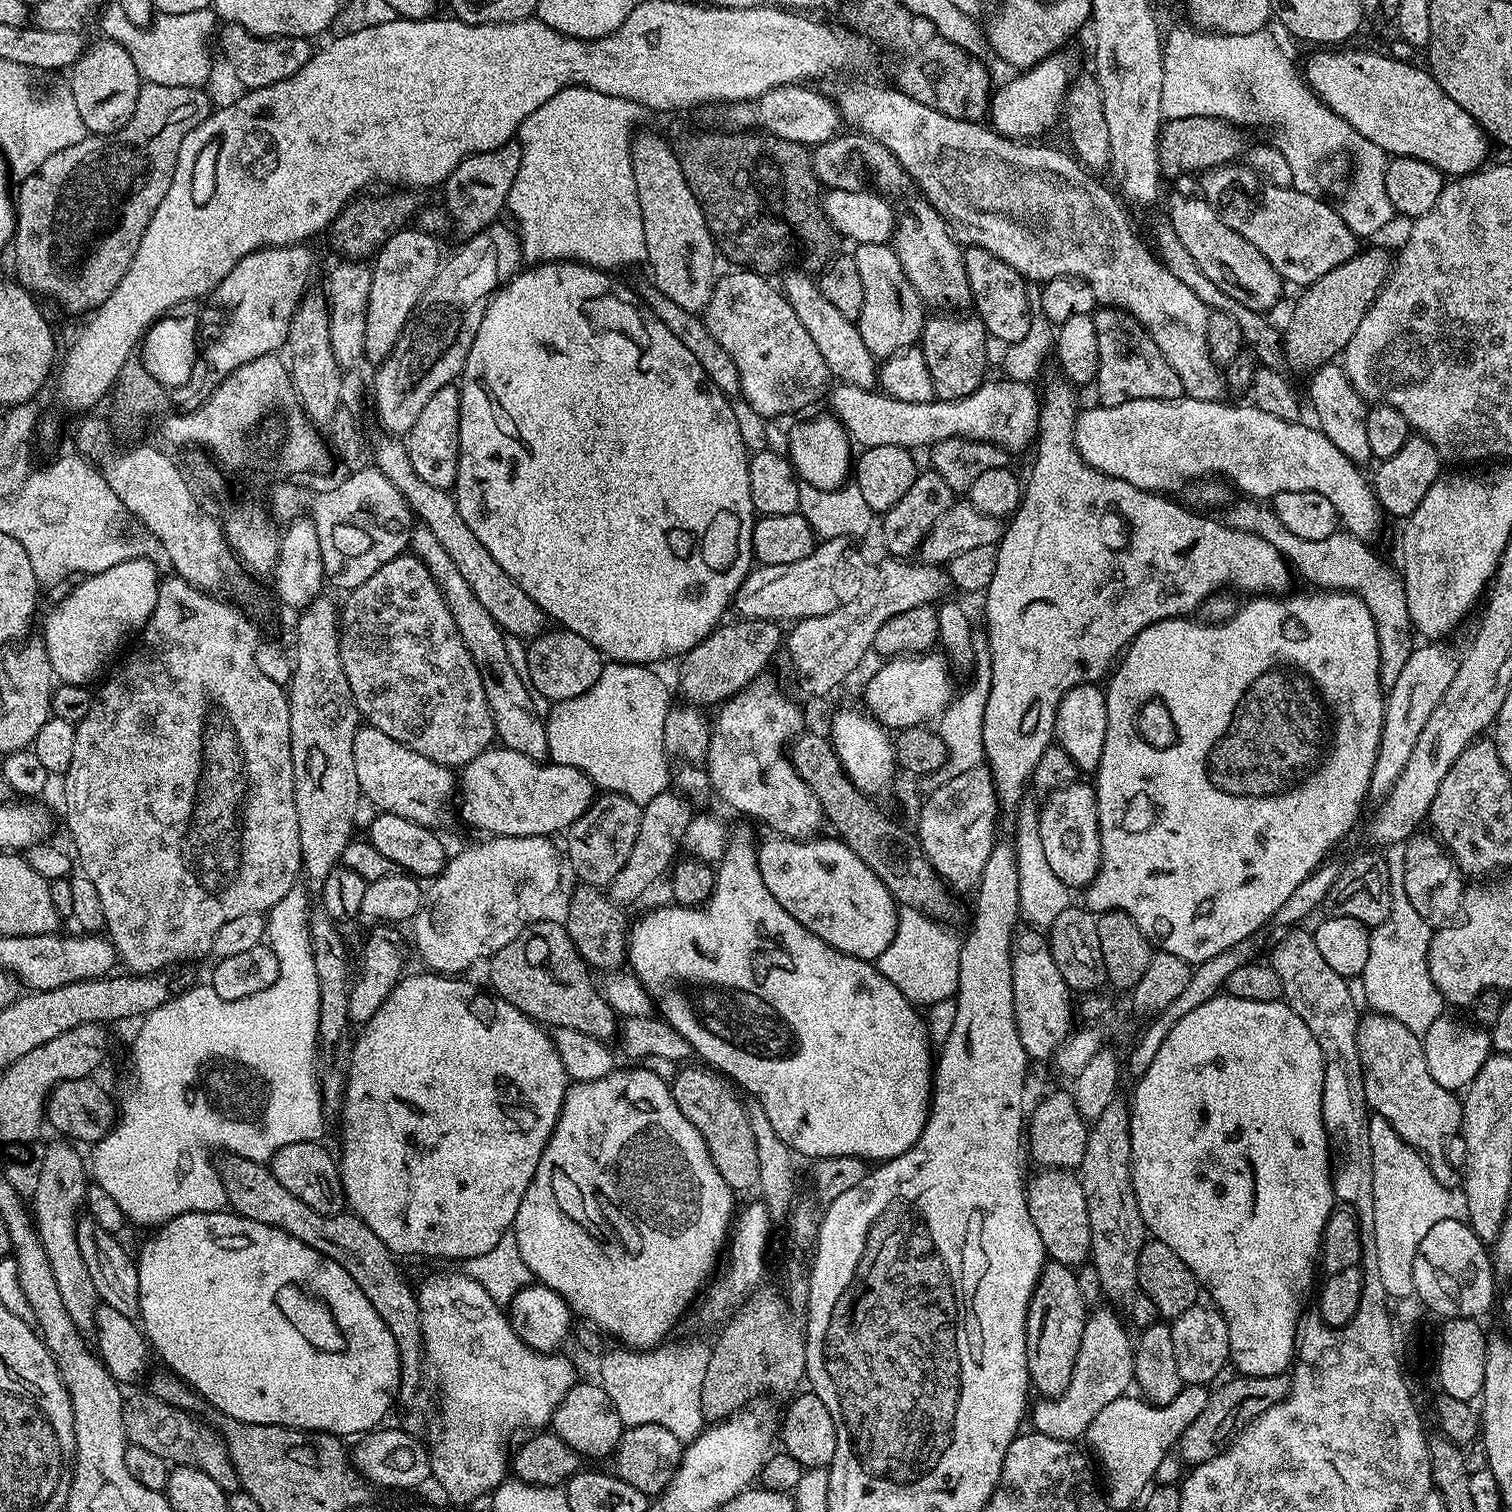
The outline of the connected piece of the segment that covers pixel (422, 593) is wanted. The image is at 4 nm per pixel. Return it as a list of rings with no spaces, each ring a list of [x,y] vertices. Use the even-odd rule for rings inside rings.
[[[401,554],[395,556],[390,562],[383,564],[374,574],[370,574],[370,578],[366,578],[366,582],[362,582],[362,586],[351,589],[347,596],[348,601],[345,602],[344,608],[342,604],[339,609],[340,656],[346,679],[350,684],[350,693],[353,694],[353,701],[359,715],[371,727],[382,730],[382,734],[390,734],[390,738],[394,738],[394,742],[402,742],[402,746],[406,746],[410,750],[418,750],[418,754],[426,754],[426,758],[430,758],[439,764],[445,764],[450,769],[463,769],[464,765],[470,763],[474,758],[478,758],[478,754],[482,754],[485,748],[493,743],[496,736],[492,711],[484,697],[482,678],[478,666],[466,650],[462,634],[458,634],[458,626],[446,606],[440,587],[434,582],[430,570],[417,556]]]

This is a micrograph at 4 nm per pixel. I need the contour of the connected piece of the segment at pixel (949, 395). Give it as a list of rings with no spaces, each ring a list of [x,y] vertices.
[[[932,314],[924,321],[918,347],[930,370],[932,394],[938,400],[957,400],[974,394],[986,379],[990,337],[975,314]]]

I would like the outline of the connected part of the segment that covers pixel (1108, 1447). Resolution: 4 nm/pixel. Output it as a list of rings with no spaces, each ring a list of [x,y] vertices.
[[[1185,1384],[1168,1404],[1149,1404],[1143,1398],[1125,1394],[1110,1402],[1110,1406],[1102,1406],[1102,1410],[1094,1414],[1094,1422],[1090,1422],[1086,1433],[1086,1441],[1092,1447],[1094,1460],[1096,1455],[1095,1463],[1098,1468],[1100,1463],[1104,1471],[1104,1480],[1109,1488],[1109,1492],[1106,1492],[1109,1509],[1128,1508],[1136,1499],[1136,1503],[1141,1499],[1142,1493],[1149,1487],[1148,1479],[1159,1470],[1164,1455],[1171,1448],[1173,1451],[1186,1426],[1190,1426],[1190,1422],[1202,1414],[1208,1394],[1209,1389],[1202,1384]]]

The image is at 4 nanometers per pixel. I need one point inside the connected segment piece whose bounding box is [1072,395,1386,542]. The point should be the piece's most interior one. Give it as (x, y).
(1150, 443)

